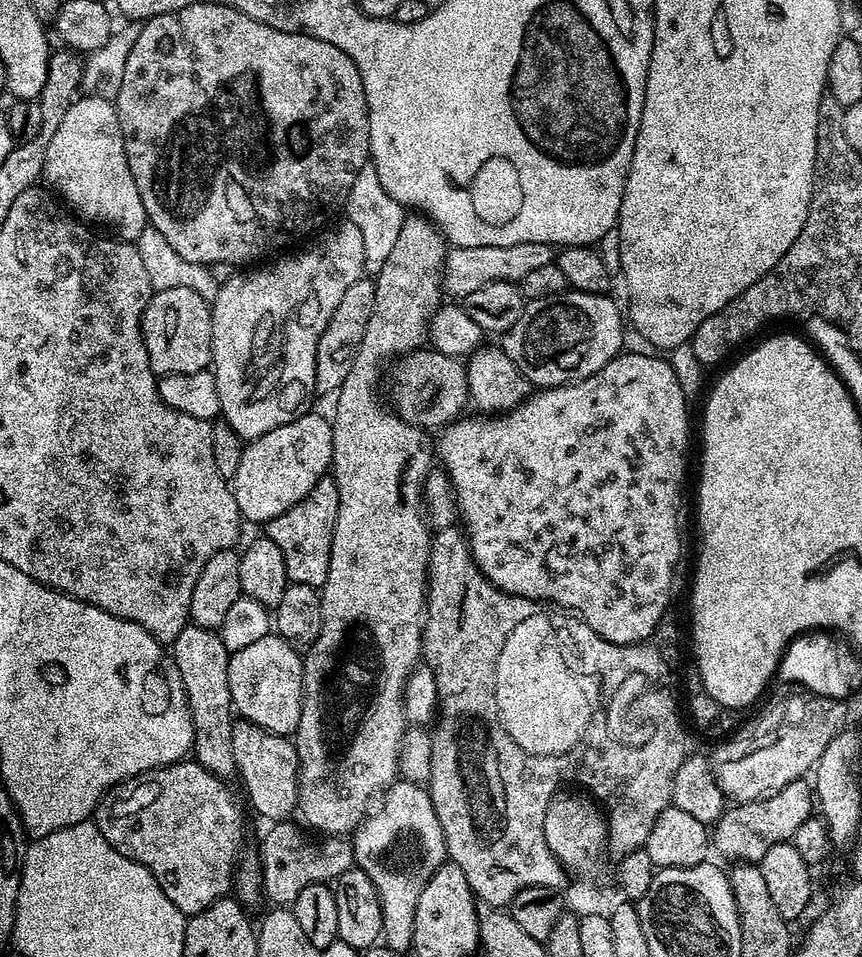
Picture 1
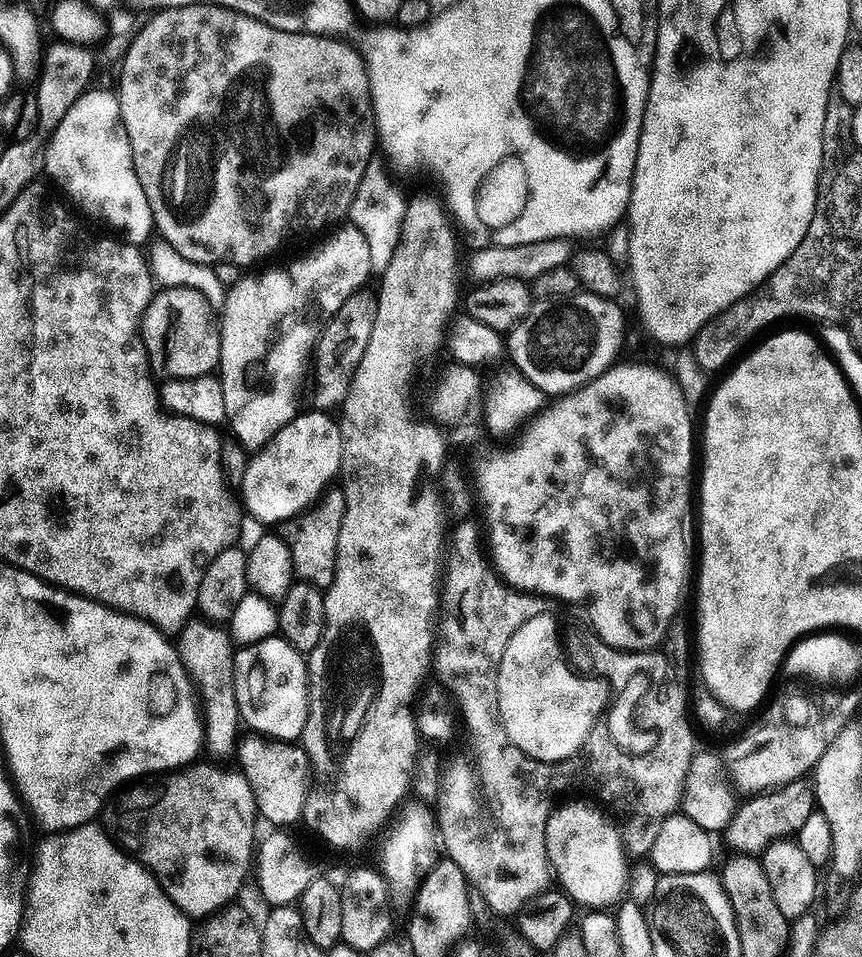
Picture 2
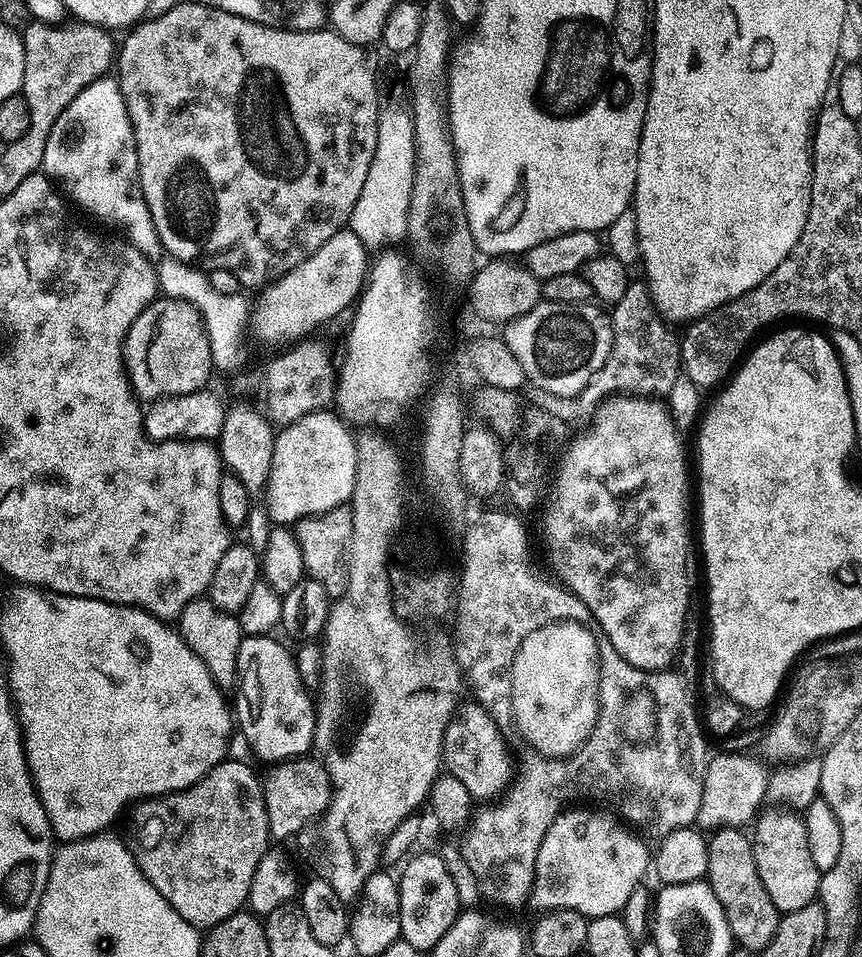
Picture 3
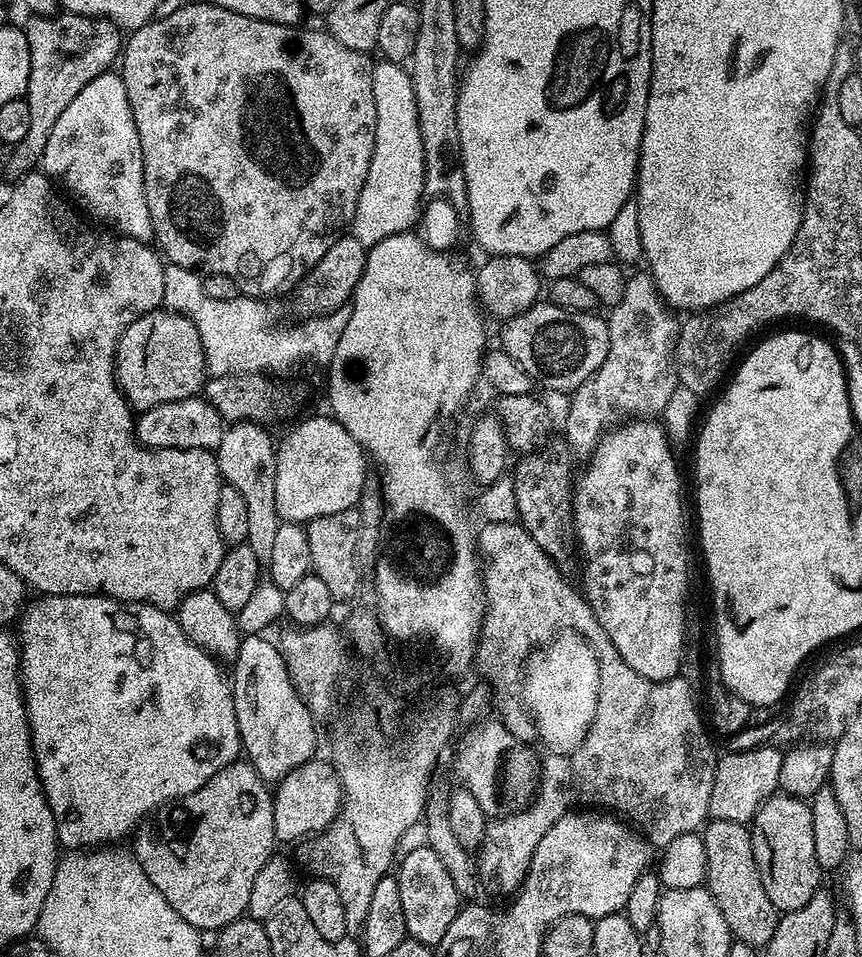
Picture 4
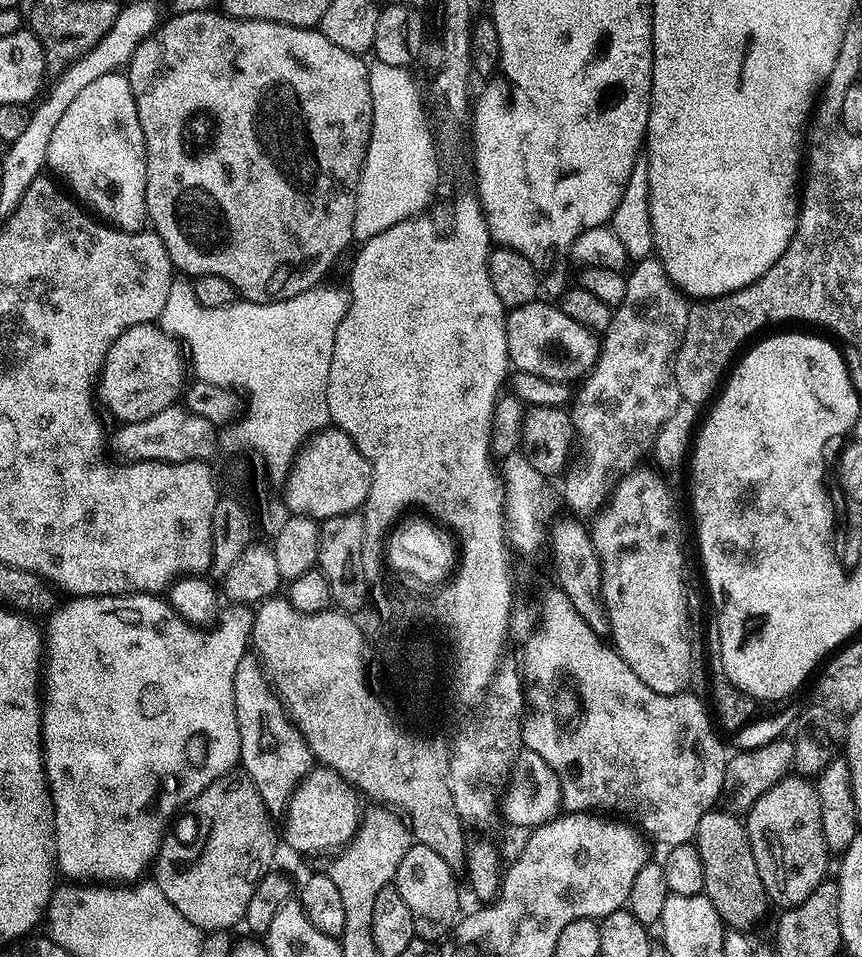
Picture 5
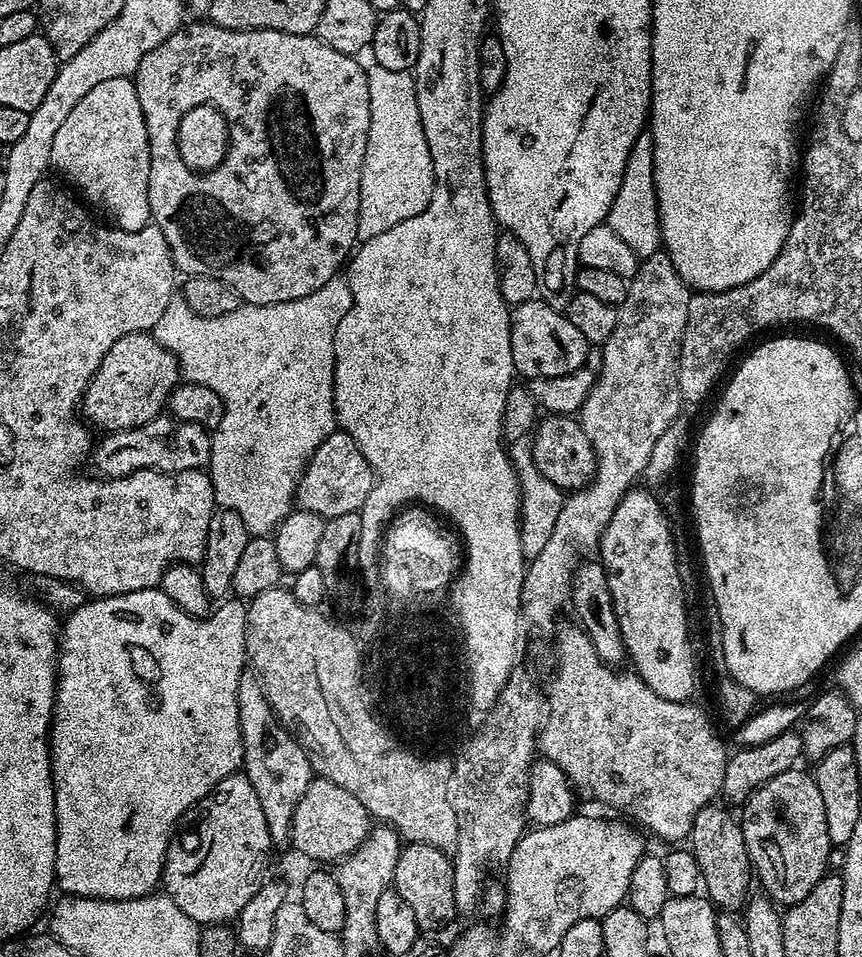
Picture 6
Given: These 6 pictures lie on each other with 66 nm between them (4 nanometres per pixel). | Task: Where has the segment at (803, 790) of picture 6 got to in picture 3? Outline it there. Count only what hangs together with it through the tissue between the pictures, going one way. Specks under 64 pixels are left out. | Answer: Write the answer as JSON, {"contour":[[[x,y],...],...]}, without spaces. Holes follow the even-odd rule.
{"contour":[[[792,812],[781,813],[761,813],[754,822],[756,833],[751,833],[750,839],[754,866],[758,866],[758,878],[762,878],[766,894],[770,894],[770,902],[774,902],[774,906],[783,914],[802,910],[802,906],[813,903],[819,897],[822,873],[812,861],[803,819]]]}

